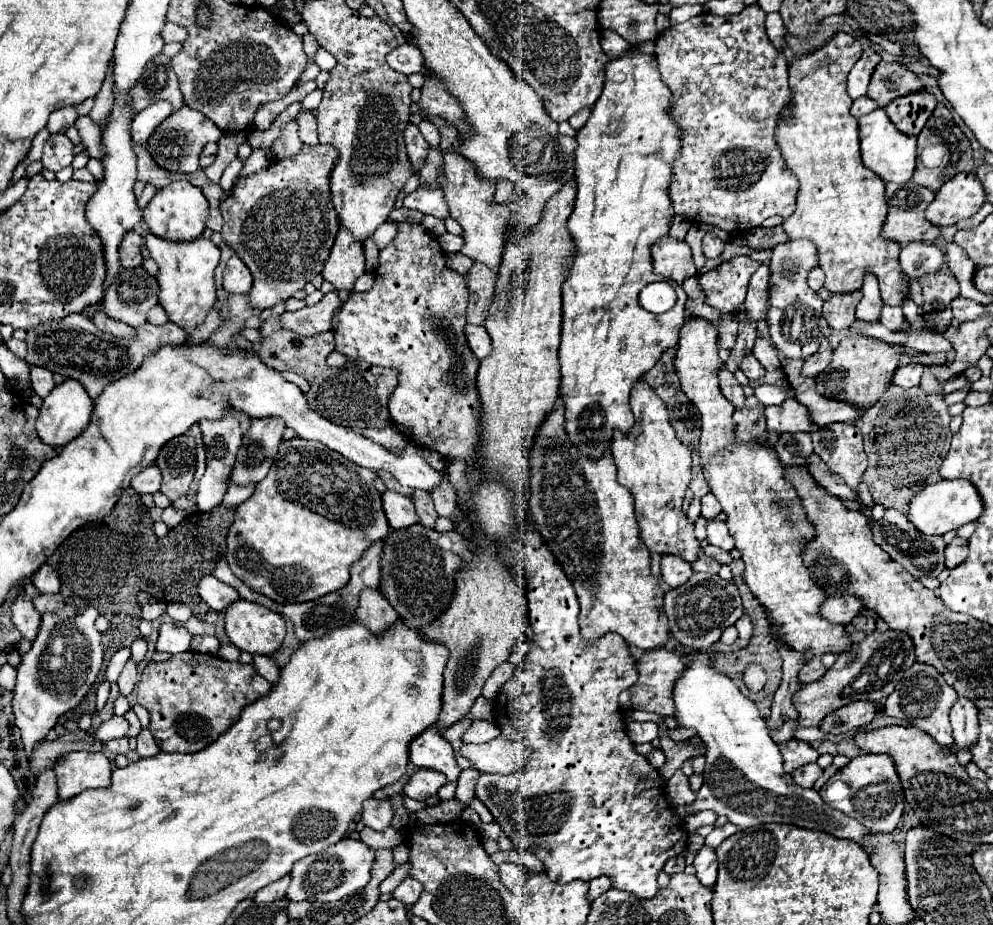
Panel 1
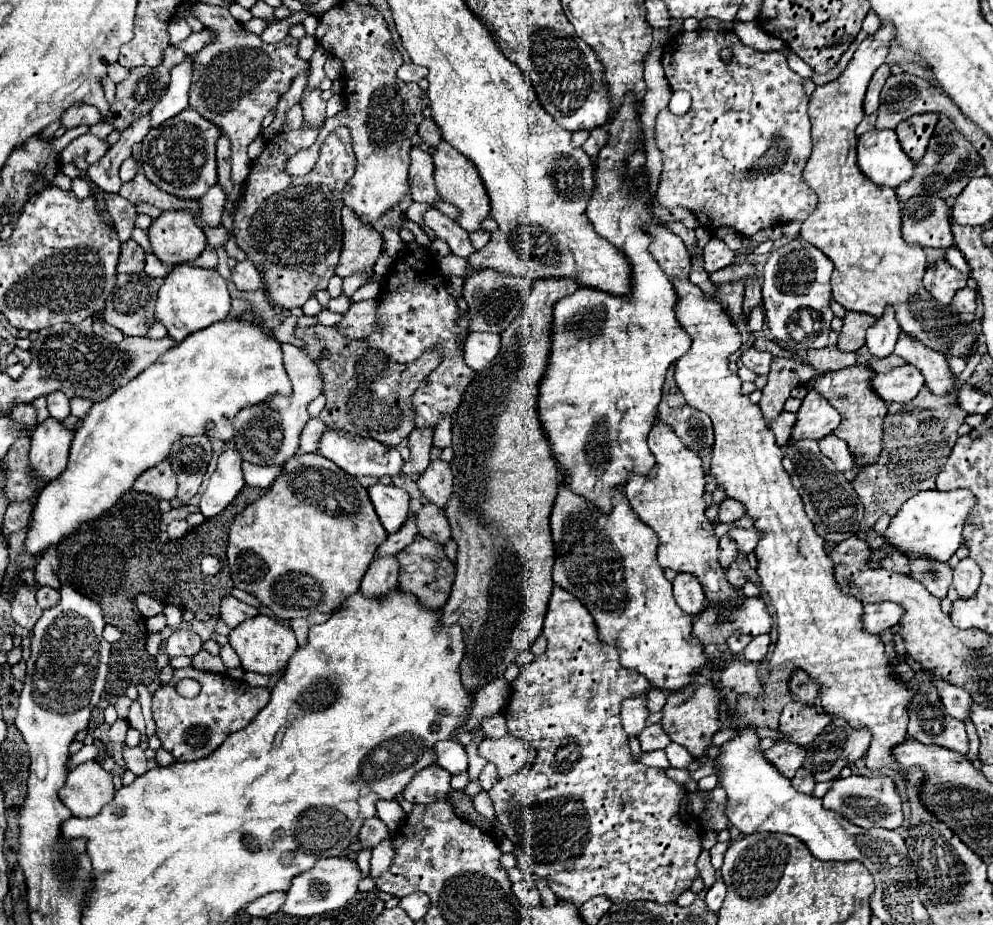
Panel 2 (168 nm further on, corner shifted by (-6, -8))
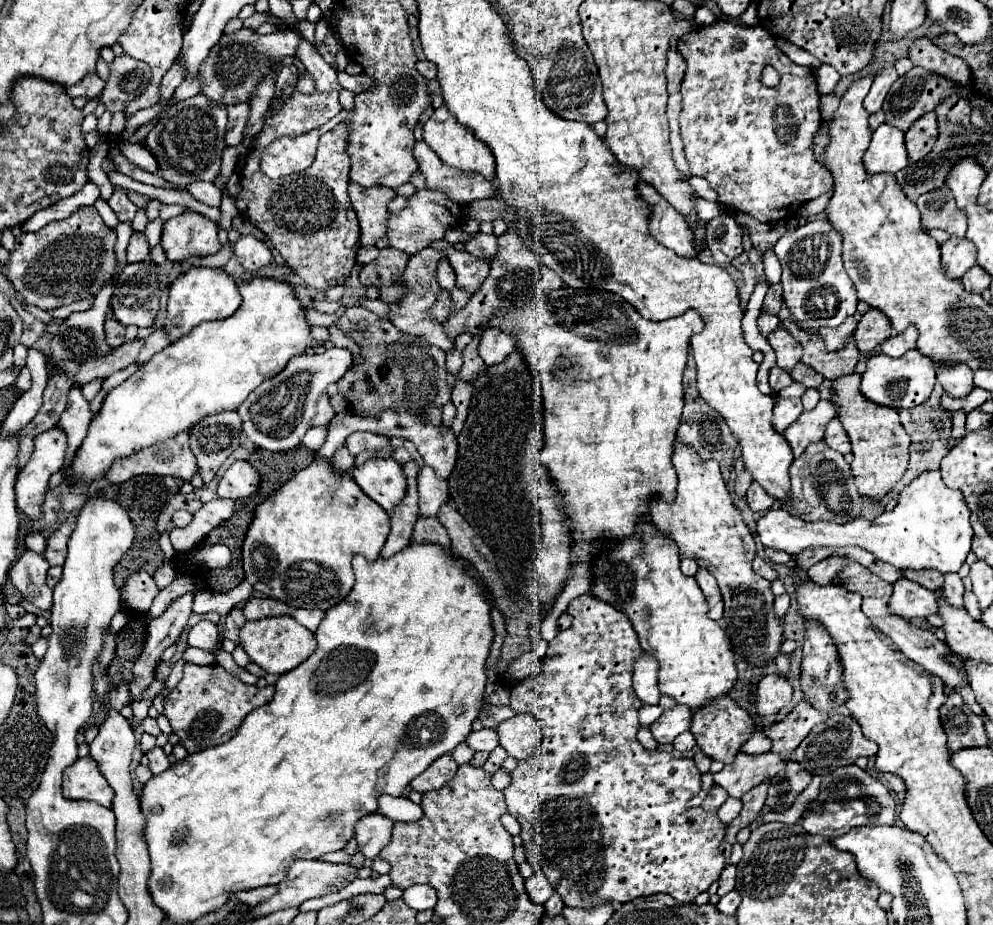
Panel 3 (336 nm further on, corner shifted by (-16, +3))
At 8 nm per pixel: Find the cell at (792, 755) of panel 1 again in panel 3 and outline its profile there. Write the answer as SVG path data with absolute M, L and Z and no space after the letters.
M772 751L758 757L738 753L734 763L724 765L724 769L714 775L714 783L724 787L730 797L742 797L746 791L760 785L760 781L772 779L784 765L786 763Z

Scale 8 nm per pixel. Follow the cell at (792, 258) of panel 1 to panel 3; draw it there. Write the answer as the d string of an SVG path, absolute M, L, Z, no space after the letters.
M816 219L782 235L774 245L774 251L782 265L784 303L802 329L816 333L822 327L838 327L846 317L856 313L856 289L840 259L842 237L830 221Z

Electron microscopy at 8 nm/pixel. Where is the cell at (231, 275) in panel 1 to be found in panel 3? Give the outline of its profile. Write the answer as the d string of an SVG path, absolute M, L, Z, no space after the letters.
M240 235L240 239L234 243L234 255L242 263L242 267L252 273L260 267L270 265L272 261L270 247L254 235Z

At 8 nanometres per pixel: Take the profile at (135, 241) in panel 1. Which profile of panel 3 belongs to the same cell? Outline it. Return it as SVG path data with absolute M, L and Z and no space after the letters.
M132 233L130 245L128 245L128 263L138 263L146 261L150 257L150 245L144 237L144 233Z

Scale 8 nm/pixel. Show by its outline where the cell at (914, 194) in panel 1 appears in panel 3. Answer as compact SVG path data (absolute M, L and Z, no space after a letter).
M940 187L930 193L924 193L924 197L916 201L916 205L922 213L924 229L944 229L956 237L966 235L964 211L956 207L956 201L948 187Z

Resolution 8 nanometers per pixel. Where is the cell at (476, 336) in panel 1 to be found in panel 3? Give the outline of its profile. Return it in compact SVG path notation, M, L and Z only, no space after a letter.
M486 329L480 345L478 345L478 355L484 359L484 363L488 367L504 361L512 351L516 349L514 339L510 335L506 335L500 329Z

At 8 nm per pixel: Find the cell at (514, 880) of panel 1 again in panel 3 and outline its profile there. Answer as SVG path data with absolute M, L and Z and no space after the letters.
M538 871L530 879L526 879L526 891L536 905L544 905L554 893L554 889L548 885L548 879L544 877L544 873L538 873Z

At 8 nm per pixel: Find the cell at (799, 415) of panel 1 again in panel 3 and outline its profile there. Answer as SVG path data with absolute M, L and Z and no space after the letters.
M790 397L790 399L776 399L774 401L774 417L772 425L778 433L782 433L790 423L794 423L802 415L802 401L800 397Z

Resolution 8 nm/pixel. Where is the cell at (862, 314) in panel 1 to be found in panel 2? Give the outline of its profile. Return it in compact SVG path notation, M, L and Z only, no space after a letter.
M886 306L882 318L878 318L876 324L866 330L866 346L876 358L886 358L892 354L898 334L900 334L900 326L894 318L894 308Z

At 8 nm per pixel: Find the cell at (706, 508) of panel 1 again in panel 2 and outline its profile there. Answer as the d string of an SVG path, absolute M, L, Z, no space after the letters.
M726 498L726 500L720 504L720 510L718 510L718 520L720 520L720 522L730 524L730 522L736 522L740 516L744 516L744 508L742 508L740 502Z

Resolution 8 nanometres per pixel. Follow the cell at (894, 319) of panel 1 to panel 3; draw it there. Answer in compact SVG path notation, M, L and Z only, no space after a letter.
M936 365L936 377L938 383L944 387L944 391L952 397L966 397L976 385L974 385L974 373L968 365Z

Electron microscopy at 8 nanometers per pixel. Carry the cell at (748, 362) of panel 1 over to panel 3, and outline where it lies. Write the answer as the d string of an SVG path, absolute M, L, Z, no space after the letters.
M760 313L760 317L758 317L758 327L764 337L768 337L778 327L778 323L780 323L778 315L772 315L772 313Z

